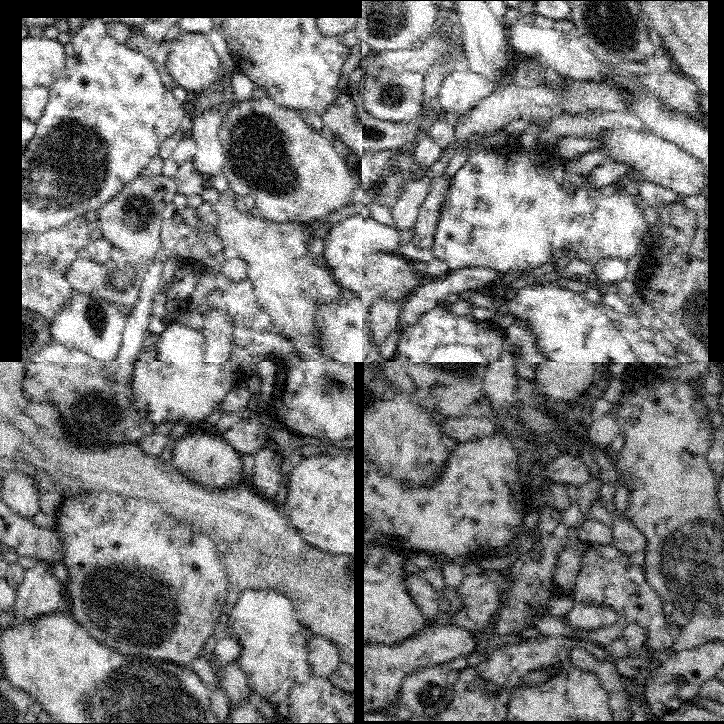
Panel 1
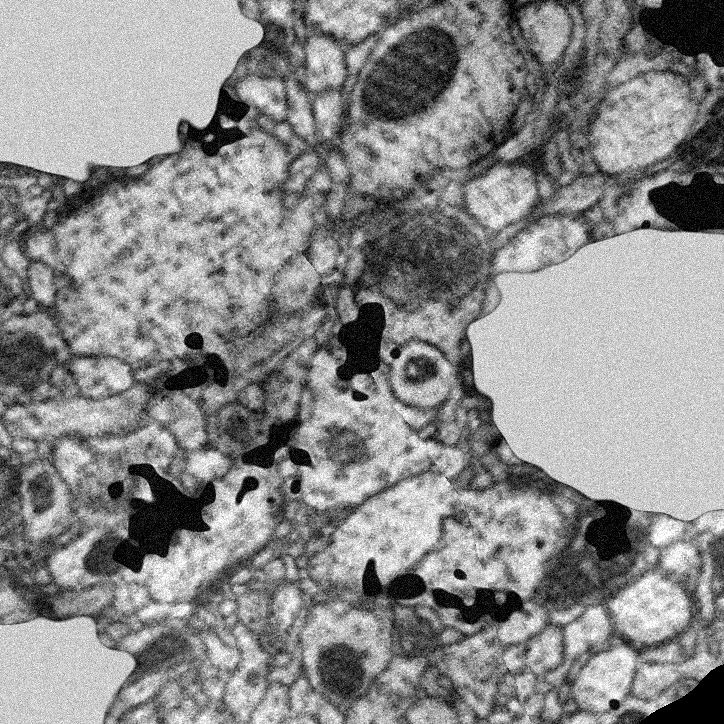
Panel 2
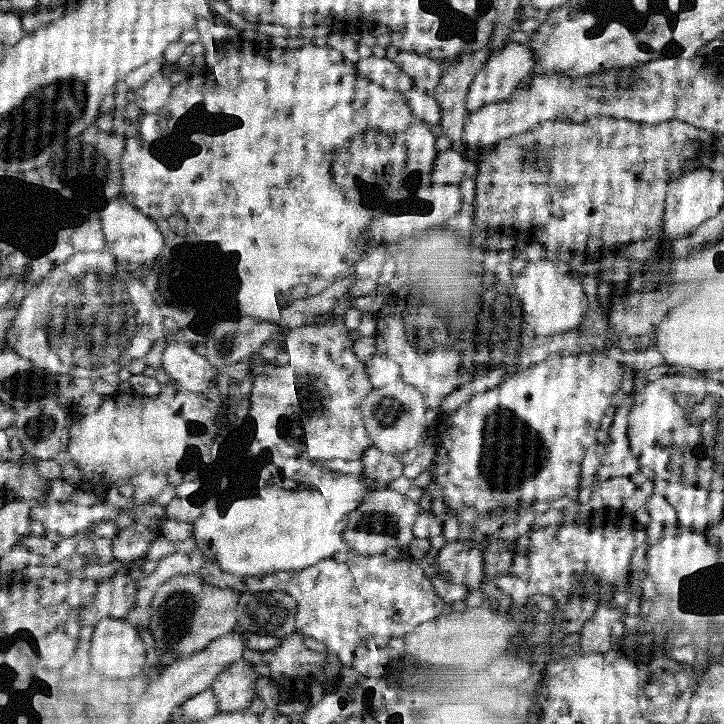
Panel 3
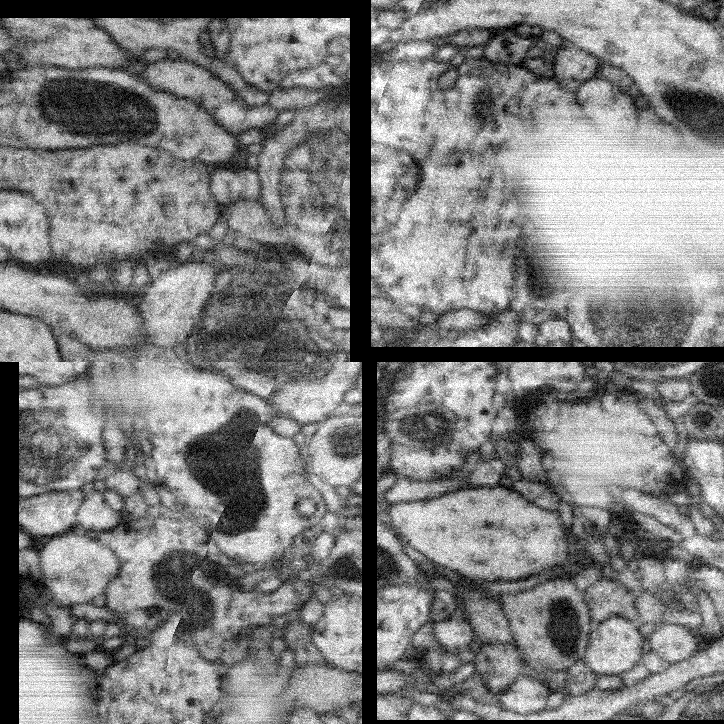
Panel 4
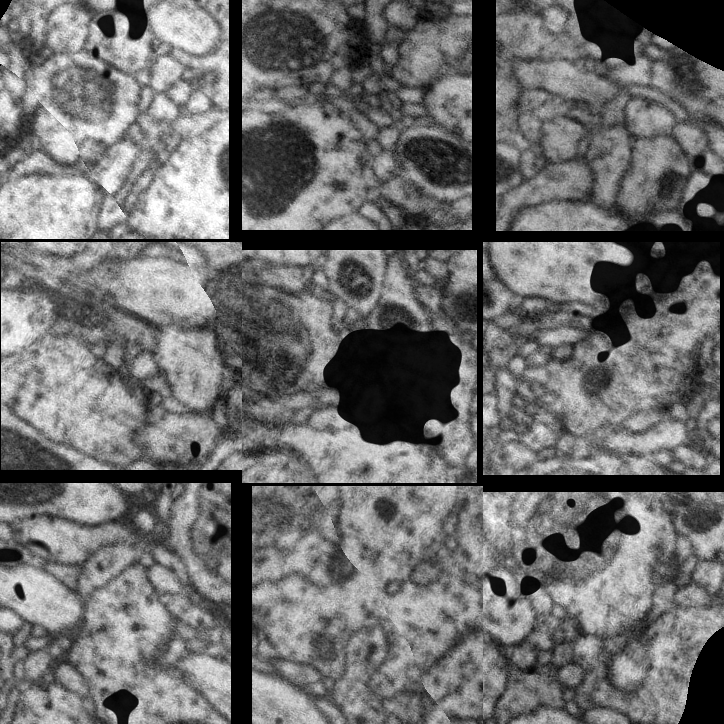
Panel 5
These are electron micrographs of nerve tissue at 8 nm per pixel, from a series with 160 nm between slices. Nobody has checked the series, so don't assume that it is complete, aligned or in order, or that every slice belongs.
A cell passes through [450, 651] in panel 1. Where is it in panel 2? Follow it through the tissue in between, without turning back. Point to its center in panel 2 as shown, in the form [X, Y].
[341, 396]

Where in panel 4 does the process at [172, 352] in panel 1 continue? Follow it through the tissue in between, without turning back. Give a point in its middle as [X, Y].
[530, 372]

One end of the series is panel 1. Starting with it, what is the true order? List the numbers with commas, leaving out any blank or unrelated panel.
1, 2, 3, 4, 5

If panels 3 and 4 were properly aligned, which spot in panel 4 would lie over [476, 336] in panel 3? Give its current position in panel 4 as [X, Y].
[236, 355]

